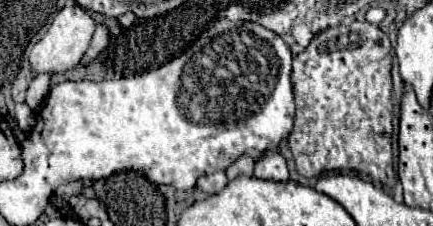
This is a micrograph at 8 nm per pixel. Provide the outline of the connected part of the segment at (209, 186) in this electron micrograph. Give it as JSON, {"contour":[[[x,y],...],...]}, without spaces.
{"contour":[[[217,170],[217,172],[213,172],[213,174],[205,174],[205,176],[201,176],[199,182],[197,182],[197,186],[199,186],[203,192],[207,192],[207,194],[221,192],[225,184],[227,184],[227,176],[225,176],[223,170]]]}

